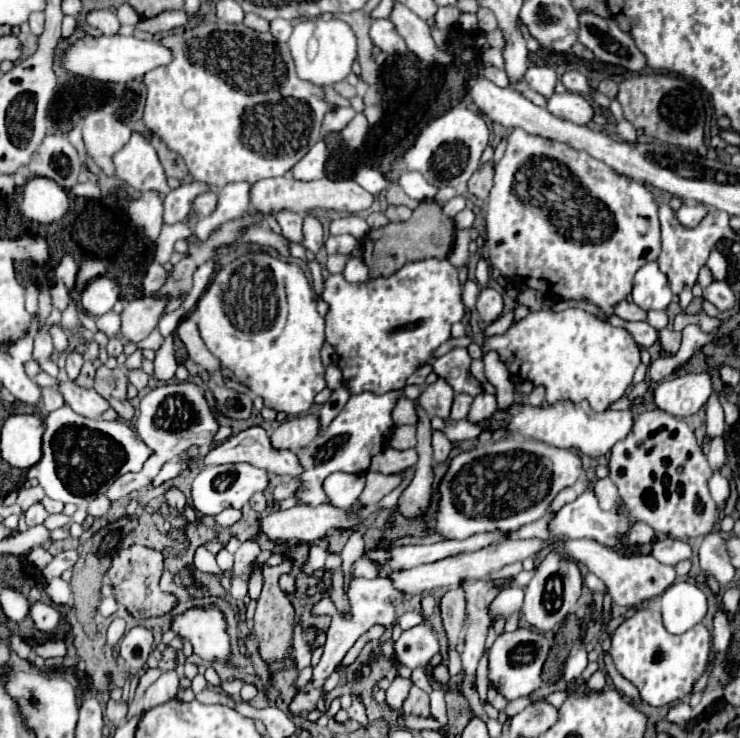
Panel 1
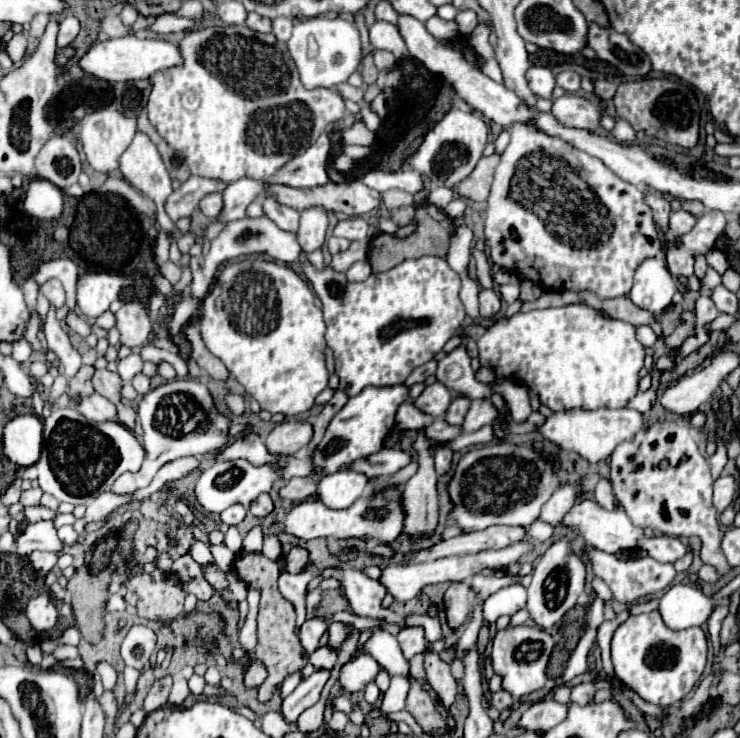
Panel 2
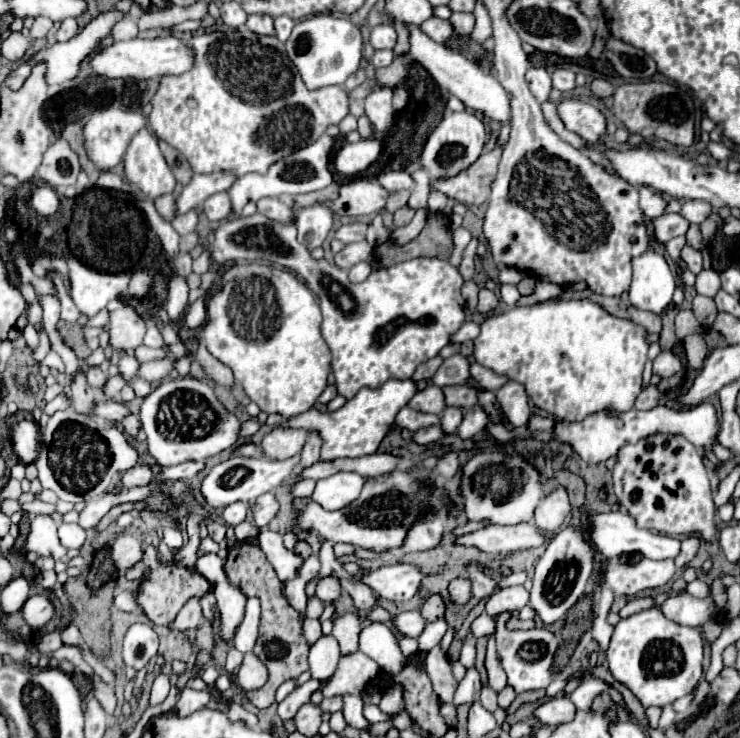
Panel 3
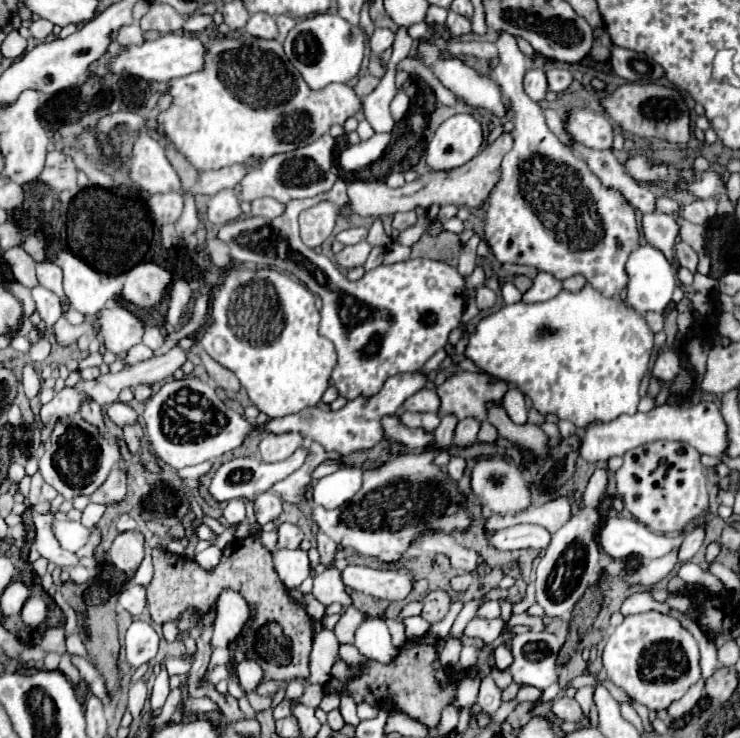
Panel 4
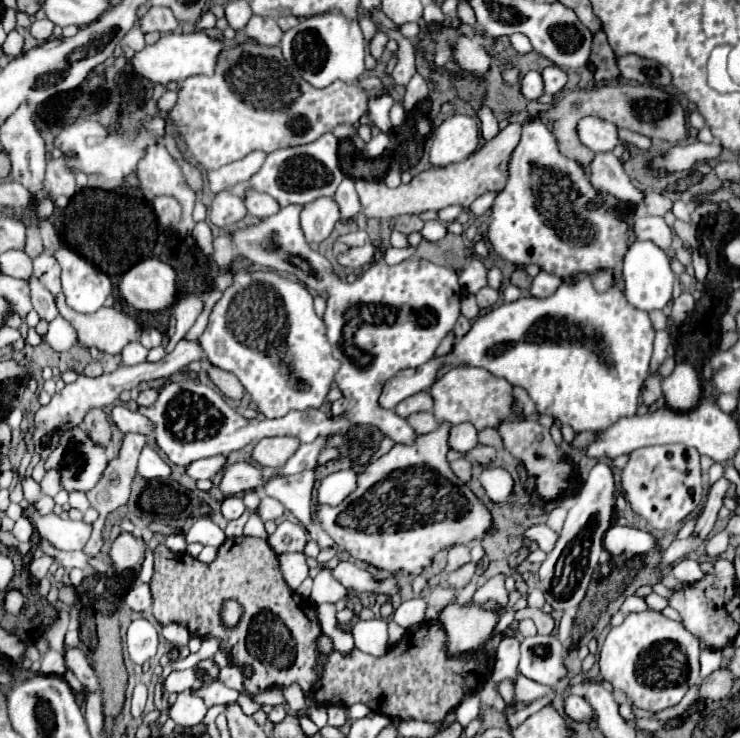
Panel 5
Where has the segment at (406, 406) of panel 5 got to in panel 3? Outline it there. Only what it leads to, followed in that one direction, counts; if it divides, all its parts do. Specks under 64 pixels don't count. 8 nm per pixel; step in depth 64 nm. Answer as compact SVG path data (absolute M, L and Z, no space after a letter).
M432 384L426 386L422 392L416 392L414 398L408 402L408 406L428 414L440 414L446 408L446 398L442 396L442 388Z

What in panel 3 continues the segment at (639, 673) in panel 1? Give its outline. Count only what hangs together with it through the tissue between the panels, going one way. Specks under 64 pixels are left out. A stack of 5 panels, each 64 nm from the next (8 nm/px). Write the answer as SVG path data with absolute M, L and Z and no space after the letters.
M660 608L642 610L626 620L620 620L614 628L606 654L612 676L624 686L628 686L644 708L662 708L690 694L704 676L702 658L702 632L698 628L678 626L670 622L668 618L664 618Z

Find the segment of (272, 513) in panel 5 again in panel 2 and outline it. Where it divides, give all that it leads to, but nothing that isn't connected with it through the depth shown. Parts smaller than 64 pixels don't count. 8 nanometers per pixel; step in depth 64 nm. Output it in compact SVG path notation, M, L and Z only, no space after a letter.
M268 494L258 496L258 498L250 504L250 512L252 512L254 516L266 516L266 514L272 512L272 508L274 508L274 504L272 504L272 500L270 500Z

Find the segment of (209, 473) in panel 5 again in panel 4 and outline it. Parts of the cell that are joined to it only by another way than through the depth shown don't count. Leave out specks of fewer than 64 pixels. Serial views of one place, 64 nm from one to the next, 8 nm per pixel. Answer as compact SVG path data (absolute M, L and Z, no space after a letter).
M202 462L202 464L198 464L198 466L186 466L186 468L182 468L182 470L178 470L178 476L180 478L200 478L200 476L204 476L208 470L210 470L210 462Z

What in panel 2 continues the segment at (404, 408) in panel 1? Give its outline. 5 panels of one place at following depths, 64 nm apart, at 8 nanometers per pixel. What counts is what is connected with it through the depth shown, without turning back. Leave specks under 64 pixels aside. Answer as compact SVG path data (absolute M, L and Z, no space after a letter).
M402 402L396 410L396 426L400 430L420 430L426 428L434 418L420 412L412 402Z

